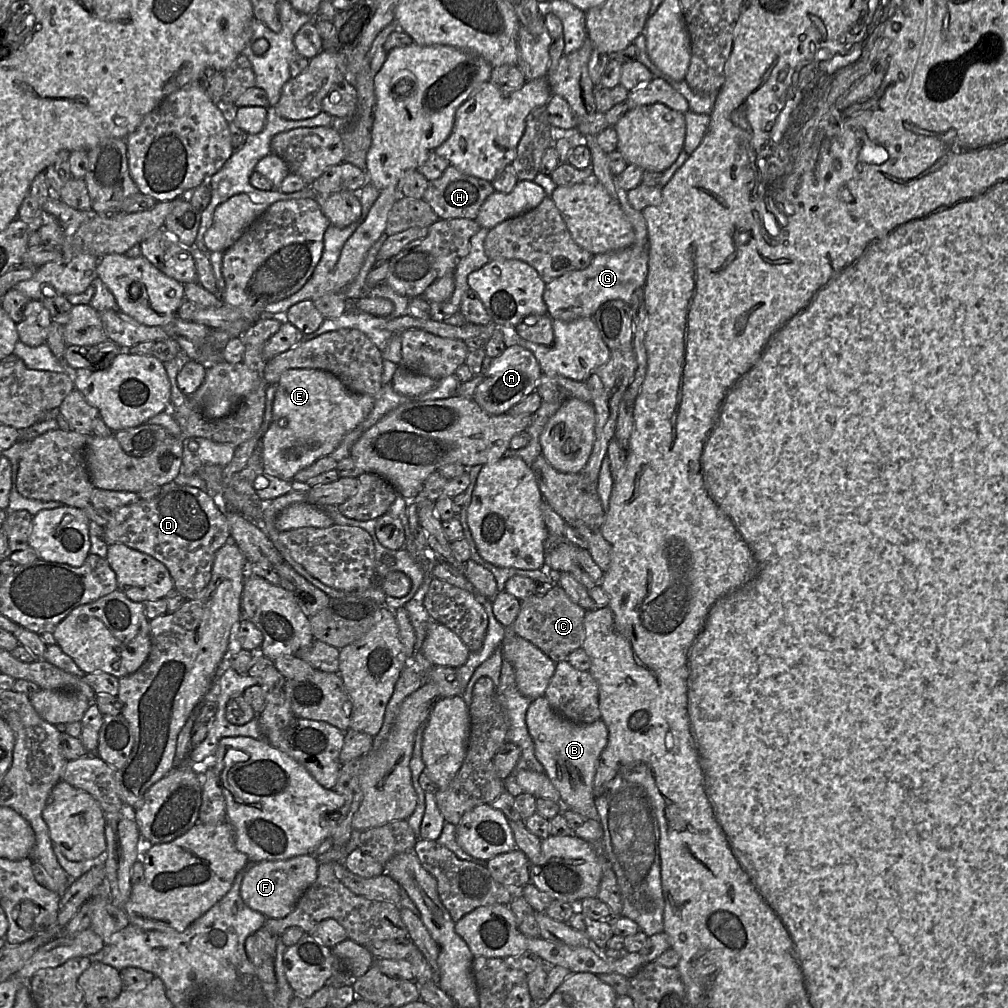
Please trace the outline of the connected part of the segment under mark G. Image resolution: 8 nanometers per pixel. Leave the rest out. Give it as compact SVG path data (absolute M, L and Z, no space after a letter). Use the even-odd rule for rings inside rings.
M632 244L618 251L595 254L590 265L582 270L567 272L545 285L543 300L552 319L572 321L592 317L601 304L620 299L630 305L633 293L644 288L648 275L647 247Z

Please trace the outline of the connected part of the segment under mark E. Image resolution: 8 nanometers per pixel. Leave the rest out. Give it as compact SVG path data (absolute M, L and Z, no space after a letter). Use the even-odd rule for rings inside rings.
M288 369L275 388L272 421L262 439L262 459L264 471L289 481L303 468L330 455L374 405L374 396L352 392L334 374L321 369Z

